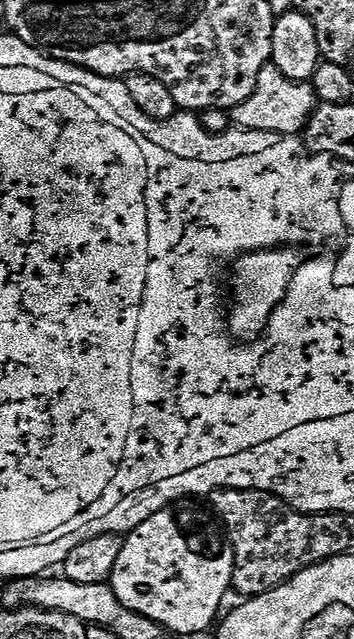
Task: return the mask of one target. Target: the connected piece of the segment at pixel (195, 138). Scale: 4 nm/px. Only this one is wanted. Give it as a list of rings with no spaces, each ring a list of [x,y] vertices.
[[[179,110],[163,121],[156,120],[142,112],[142,127],[136,132],[139,138],[153,138],[158,148],[182,157],[183,160],[196,160],[203,164],[224,164],[226,161],[246,159],[250,156],[268,155],[270,135],[264,130],[248,130],[230,127],[223,135],[211,135],[203,125],[203,120],[195,113]]]

